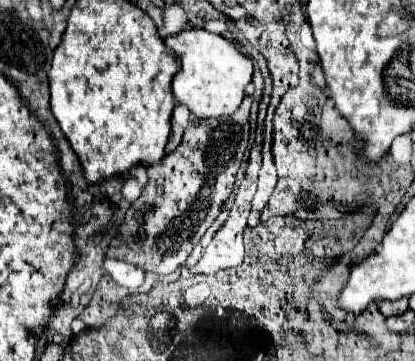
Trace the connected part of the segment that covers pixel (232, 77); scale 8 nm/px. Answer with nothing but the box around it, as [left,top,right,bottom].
[164,29,254,119]

